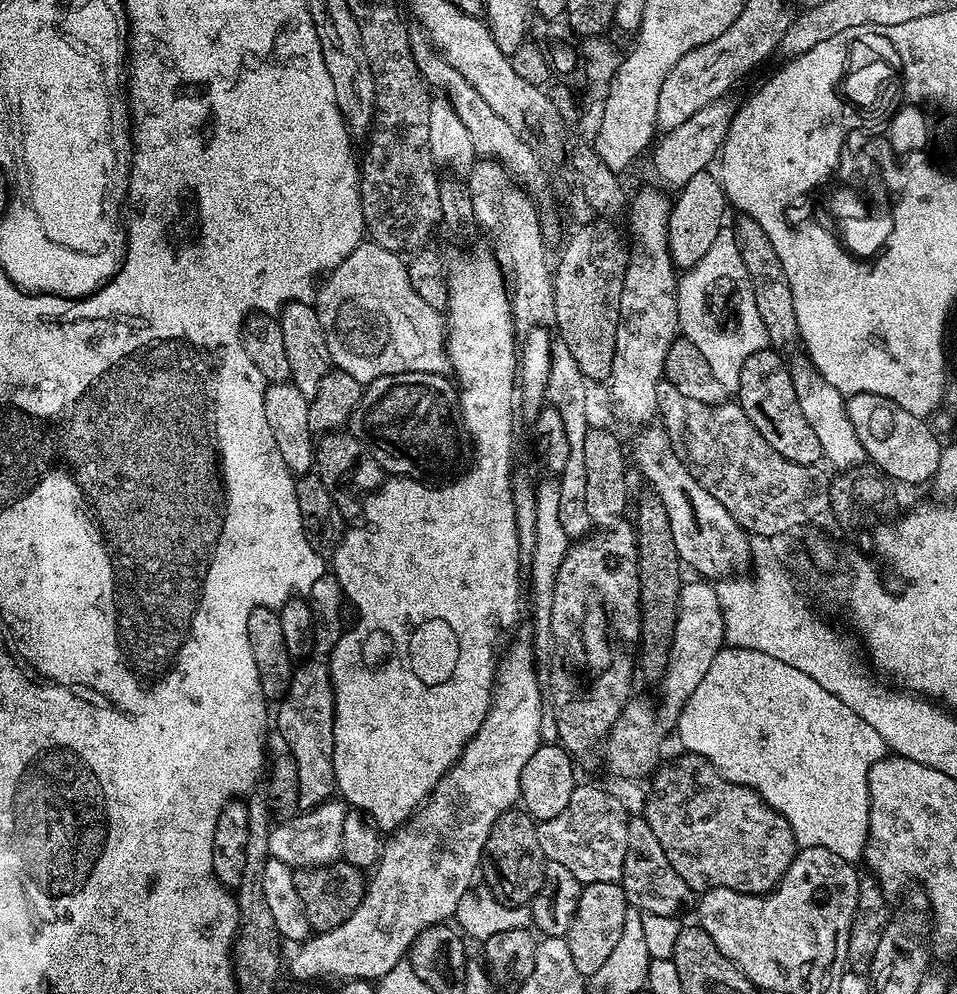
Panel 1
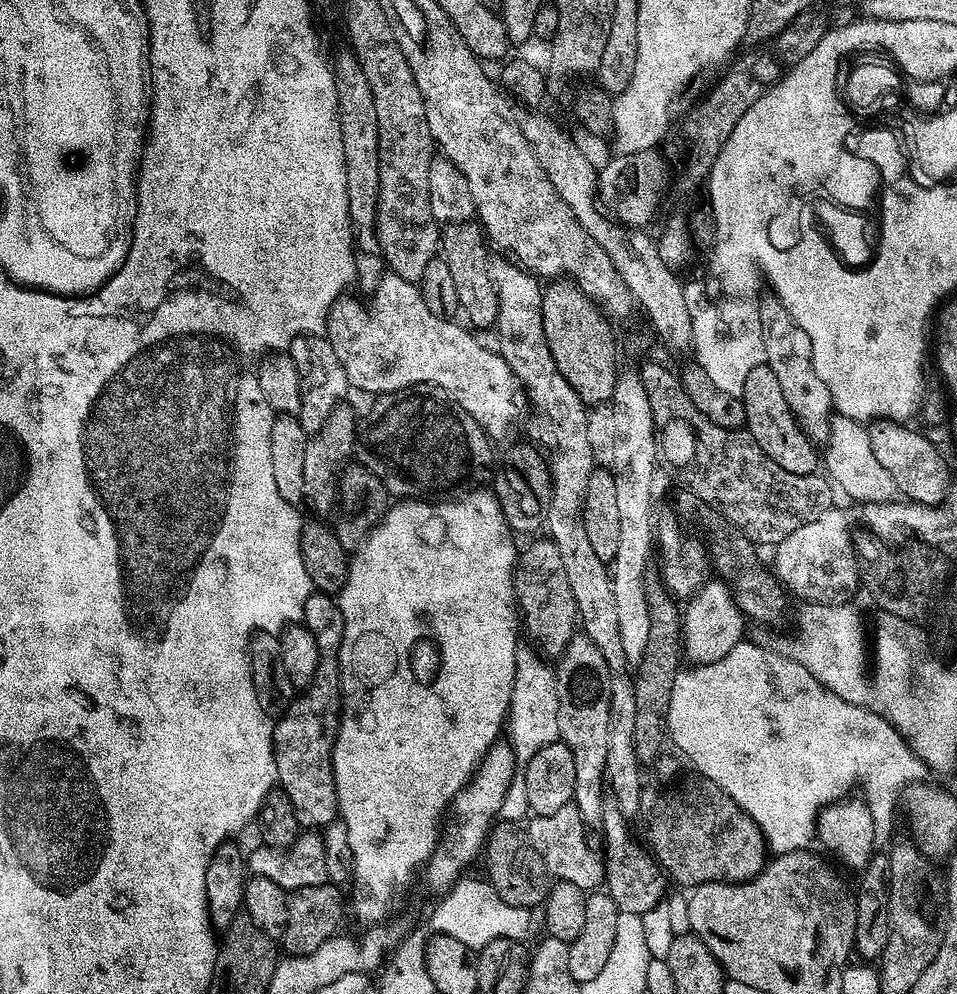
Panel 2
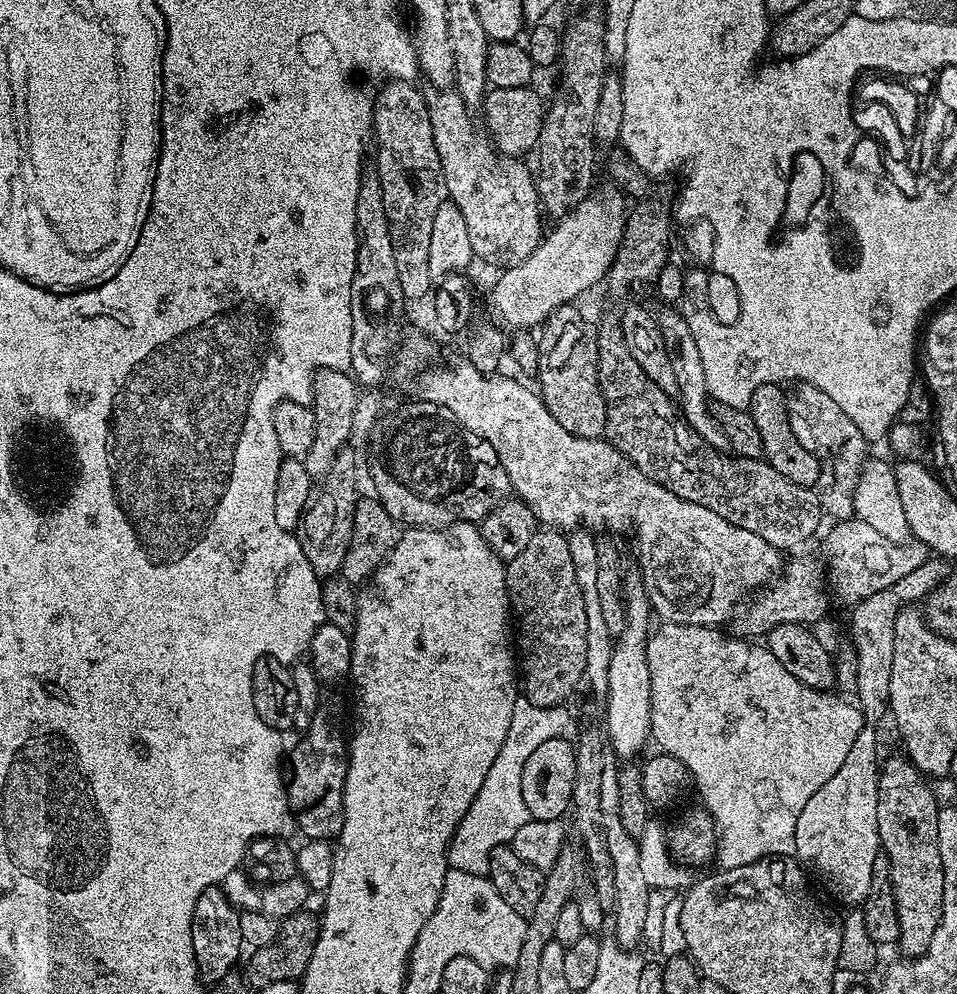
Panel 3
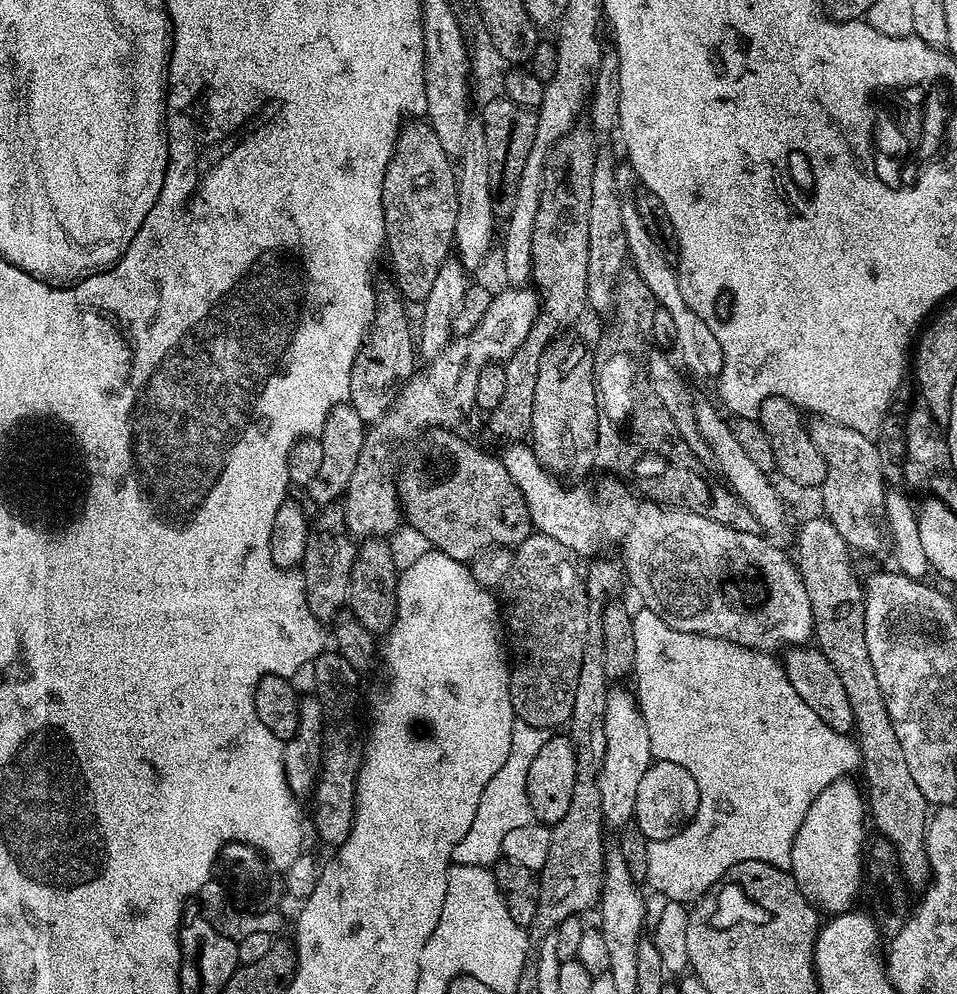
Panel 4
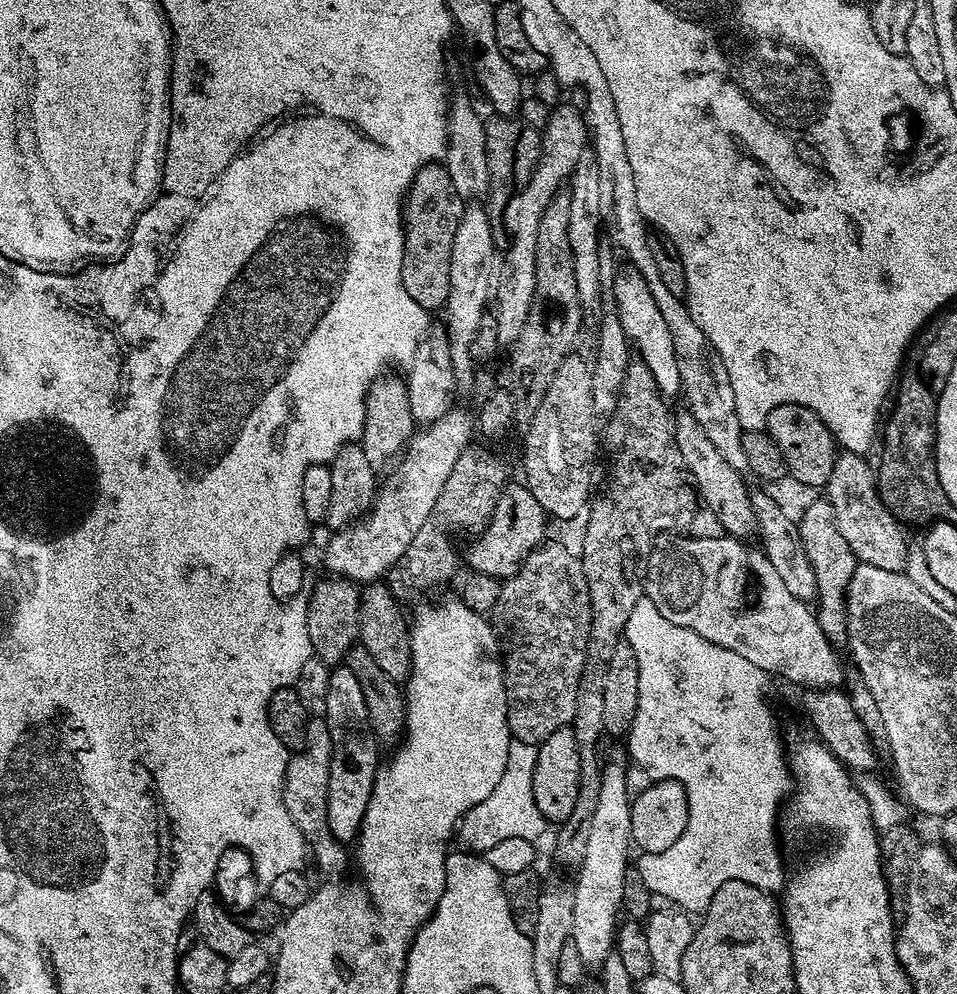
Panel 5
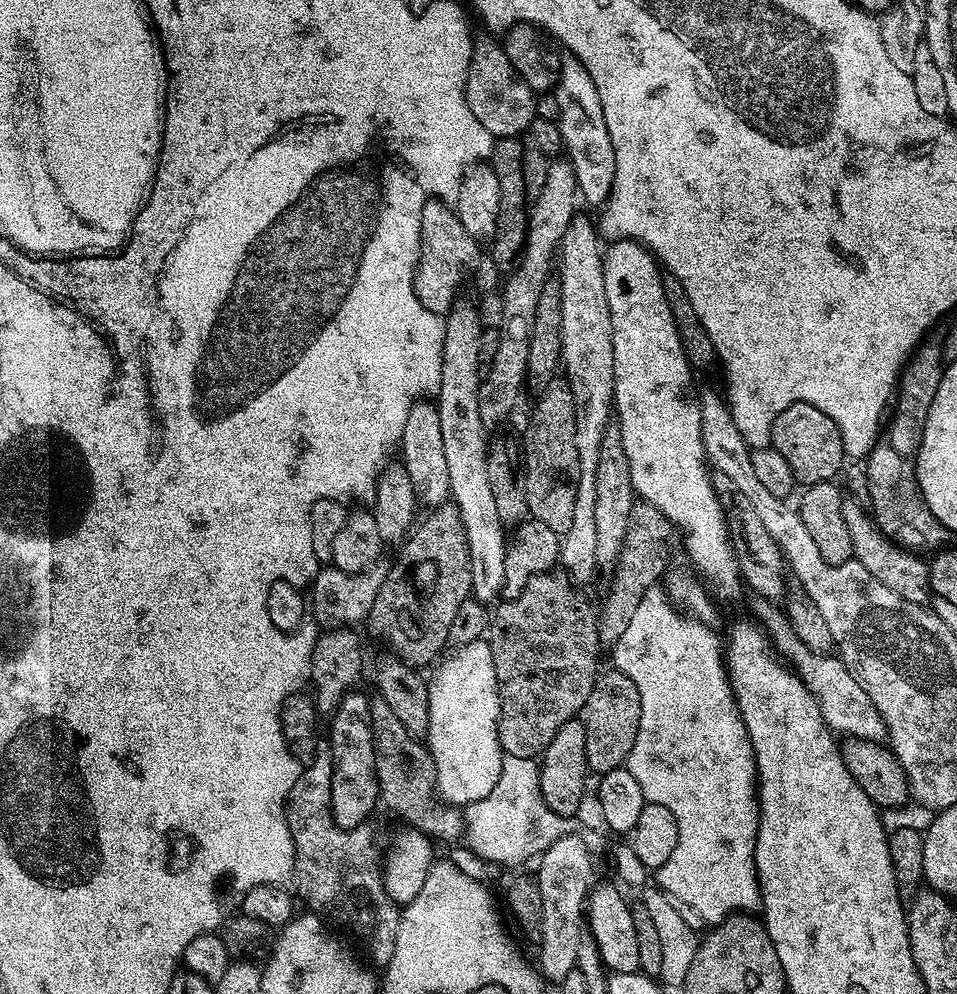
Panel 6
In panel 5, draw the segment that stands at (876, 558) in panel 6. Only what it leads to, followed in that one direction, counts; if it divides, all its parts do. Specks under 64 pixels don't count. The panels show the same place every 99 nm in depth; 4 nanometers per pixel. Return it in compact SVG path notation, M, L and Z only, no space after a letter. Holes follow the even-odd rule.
M841 451L834 462L834 470L830 470L830 482L826 486L826 499L834 506L834 518L838 522L838 530L842 538L846 538L850 550L854 550L857 561L870 566L878 566L878 570L904 572L907 566L910 542L904 537L905 529L896 520L890 510L882 502L880 492L876 488L876 472L867 464L865 457L858 452Z

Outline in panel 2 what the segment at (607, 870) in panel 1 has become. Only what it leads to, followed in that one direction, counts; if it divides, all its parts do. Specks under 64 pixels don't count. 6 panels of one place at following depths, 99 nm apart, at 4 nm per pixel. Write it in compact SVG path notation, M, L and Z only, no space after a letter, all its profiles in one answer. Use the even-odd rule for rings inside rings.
M574 802L562 806L561 810L556 810L552 815L531 817L527 824L524 833L528 839L528 845L542 858L551 877L574 882L585 892L595 891L604 884L603 851L599 847L594 848L589 838L585 836L580 811Z

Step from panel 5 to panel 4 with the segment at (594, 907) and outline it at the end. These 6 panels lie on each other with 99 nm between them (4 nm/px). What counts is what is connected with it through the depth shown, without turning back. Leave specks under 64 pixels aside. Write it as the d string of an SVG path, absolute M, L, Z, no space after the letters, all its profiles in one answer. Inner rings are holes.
M624 686L609 687L606 698L604 729L606 730L606 762L602 766L600 789L602 790L602 814L607 827L620 830L633 819L635 798L641 779L651 767L654 757L650 746L650 736L646 734L646 722L640 713L640 701L635 691L628 692Z

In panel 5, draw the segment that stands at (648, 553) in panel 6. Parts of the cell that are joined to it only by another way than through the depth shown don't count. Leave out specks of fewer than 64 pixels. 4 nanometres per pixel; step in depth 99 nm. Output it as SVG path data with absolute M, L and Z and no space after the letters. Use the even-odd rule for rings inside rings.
M632 362L617 398L617 408L606 422L612 481L608 484L608 496L602 497L597 504L595 501L587 513L584 552L579 553L592 621L586 642L584 673L578 686L578 702L570 725L578 738L580 789L578 802L574 802L574 814L570 814L568 821L559 825L557 831L560 833L556 836L556 860L560 864L579 865L580 857L584 855L586 826L590 818L594 818L598 806L598 790L602 786L605 766L605 761L600 760L600 739L606 736L602 722L606 666L610 666L614 646L622 643L624 627L634 606L645 599L644 574L648 571L649 557L636 556L636 548L647 553L653 547L652 536L666 531L679 520L690 519L696 504L698 508L696 489L682 462L682 454L678 454L676 435L672 432L674 420L670 412L668 416L663 402L648 367L643 362Z

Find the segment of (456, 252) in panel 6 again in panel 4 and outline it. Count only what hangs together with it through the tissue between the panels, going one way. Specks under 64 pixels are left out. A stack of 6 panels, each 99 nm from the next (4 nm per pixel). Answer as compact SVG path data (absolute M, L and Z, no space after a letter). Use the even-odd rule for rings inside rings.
M405 123L400 129L400 137L396 140L396 148L386 166L386 178L382 182L386 256L392 259L392 272L396 275L394 287L405 301L423 302L434 287L438 270L442 269L444 262L449 259L458 222L457 179L458 172L454 167L453 157L448 156L446 150L442 150L442 142L438 142L438 134L434 134L431 124Z

